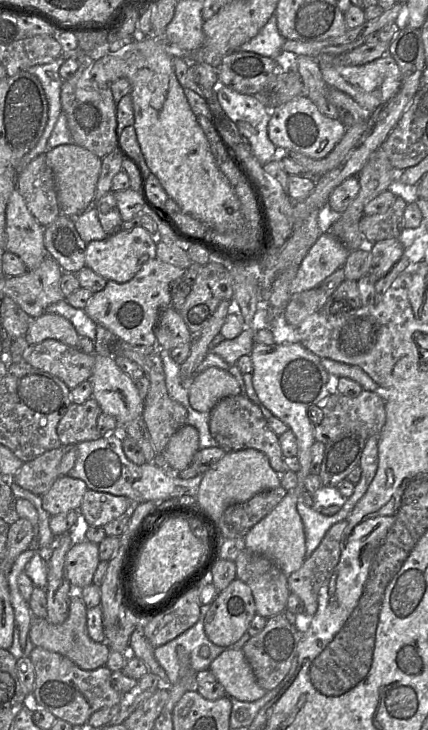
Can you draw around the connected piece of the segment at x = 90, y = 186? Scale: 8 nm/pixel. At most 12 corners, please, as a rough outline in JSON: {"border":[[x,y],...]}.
{"border":[[76,144],[45,155],[60,212],[75,219],[94,199],[101,158]]}

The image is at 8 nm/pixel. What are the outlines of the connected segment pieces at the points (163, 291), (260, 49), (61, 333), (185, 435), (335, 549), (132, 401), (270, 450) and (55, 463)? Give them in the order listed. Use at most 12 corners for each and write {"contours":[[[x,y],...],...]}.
{"contours":[[[150,259],[84,310],[118,339],[155,345],[186,269]],[[273,14],[251,40],[237,51],[275,59],[286,39]],[[56,313],[31,319],[25,337],[30,345],[55,339],[77,347],[74,325]],[[182,426],[161,453],[169,470],[190,466],[199,450],[195,427]],[[347,521],[334,524],[300,569],[288,575],[303,612],[339,562]],[[95,355],[92,397],[119,426],[144,399],[112,355]],[[246,395],[209,412],[209,429],[226,453],[263,452],[272,469],[287,468],[277,436]],[[63,446],[24,463],[9,480],[43,495],[60,477]]]}

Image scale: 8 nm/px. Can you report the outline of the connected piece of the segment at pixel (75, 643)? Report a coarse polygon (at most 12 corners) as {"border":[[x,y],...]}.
{"border":[[73,590],[67,619],[33,619],[35,647],[83,670],[105,666],[111,649],[88,635],[88,608]]}

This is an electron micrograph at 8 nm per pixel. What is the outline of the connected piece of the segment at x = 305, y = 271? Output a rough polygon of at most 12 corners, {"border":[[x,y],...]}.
{"border":[[322,233],[298,266],[290,295],[343,267],[350,250]]}

